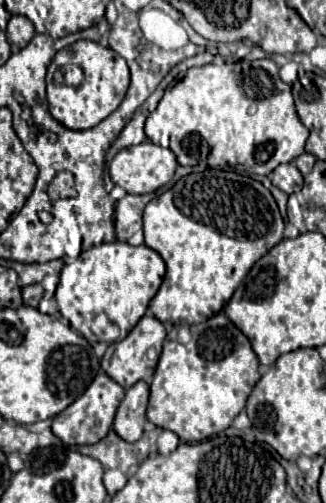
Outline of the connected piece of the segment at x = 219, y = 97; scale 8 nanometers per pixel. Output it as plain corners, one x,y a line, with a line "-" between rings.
260,59
260,61
238,61
238,63
234,63
234,65
226,65
226,63
224,63
224,65
212,65
212,63
210,63
210,65
204,65
204,67
192,67
180,81
176,81
174,85
170,85
170,87
165,90
162,99
156,107
156,111
148,115
148,119
146,119
146,135
148,135
148,139
150,139
152,143
172,149
180,165
190,165
190,167
198,165
200,159
202,159
202,143
204,143
204,161
208,163
208,167
216,169
220,167
232,167
232,165
240,163
240,165
246,167
246,171
248,171
250,175
268,175
268,173
272,173
280,163
290,163
290,161
294,161
298,155
304,153
304,143
306,143
306,139
308,139
308,129
306,129
306,127
302,125
302,121
298,119
296,109
294,109
292,91
290,91
290,87
280,79
278,67
274,65
274,61
270,61
270,59

